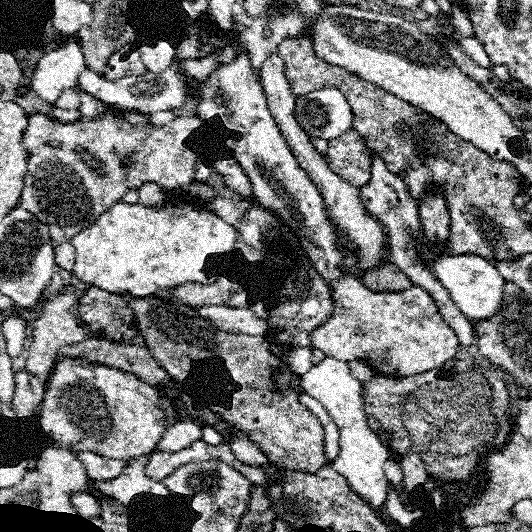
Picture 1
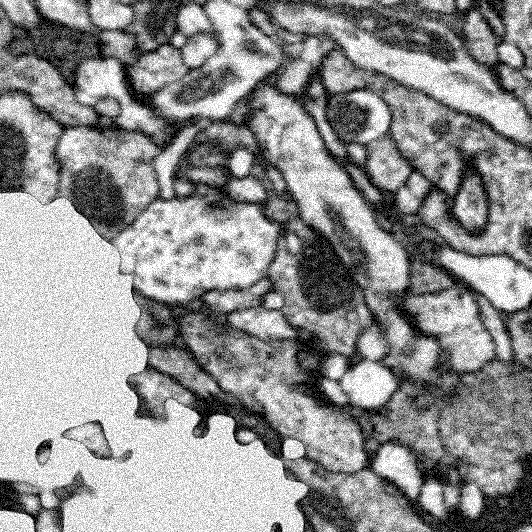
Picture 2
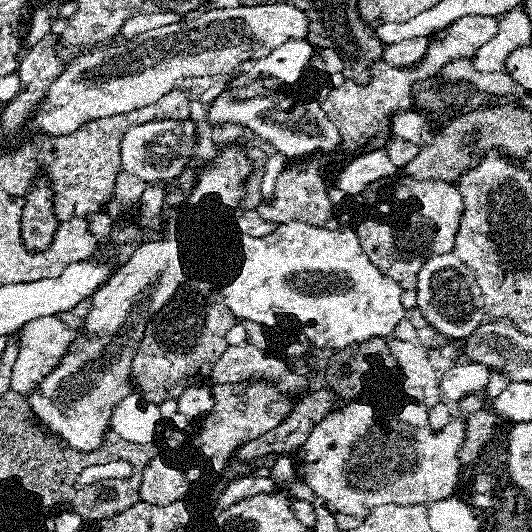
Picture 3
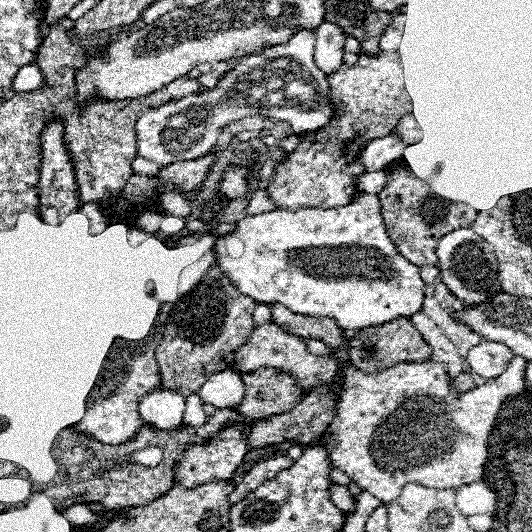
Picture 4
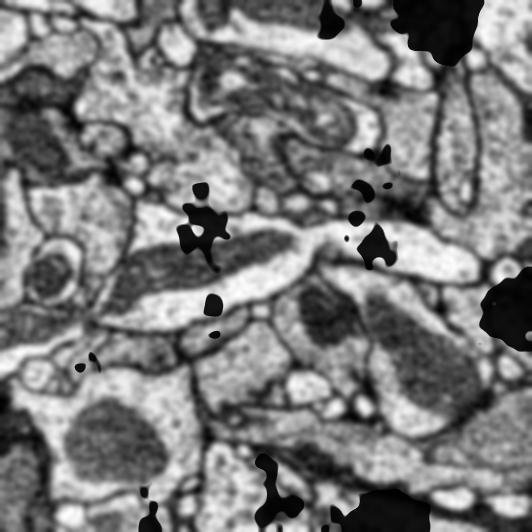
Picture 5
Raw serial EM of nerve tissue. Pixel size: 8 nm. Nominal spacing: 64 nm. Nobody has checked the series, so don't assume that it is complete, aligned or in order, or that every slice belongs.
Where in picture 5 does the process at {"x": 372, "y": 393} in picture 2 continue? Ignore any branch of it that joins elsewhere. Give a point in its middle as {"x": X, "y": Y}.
{"x": 365, "y": 405}

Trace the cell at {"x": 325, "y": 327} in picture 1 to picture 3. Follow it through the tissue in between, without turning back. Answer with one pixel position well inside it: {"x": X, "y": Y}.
{"x": 41, "y": 343}

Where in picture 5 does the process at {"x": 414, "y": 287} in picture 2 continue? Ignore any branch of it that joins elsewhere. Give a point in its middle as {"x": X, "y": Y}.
{"x": 431, "y": 292}

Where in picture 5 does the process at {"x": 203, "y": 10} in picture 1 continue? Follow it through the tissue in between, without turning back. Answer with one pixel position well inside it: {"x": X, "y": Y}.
{"x": 223, "y": 85}

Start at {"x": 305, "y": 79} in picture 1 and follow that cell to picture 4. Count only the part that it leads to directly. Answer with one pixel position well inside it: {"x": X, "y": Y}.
{"x": 2, "y": 175}

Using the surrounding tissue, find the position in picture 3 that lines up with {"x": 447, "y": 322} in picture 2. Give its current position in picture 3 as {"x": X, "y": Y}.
{"x": 56, "y": 354}

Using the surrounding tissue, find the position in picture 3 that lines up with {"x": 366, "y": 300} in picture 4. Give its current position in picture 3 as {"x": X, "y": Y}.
{"x": 344, "y": 322}

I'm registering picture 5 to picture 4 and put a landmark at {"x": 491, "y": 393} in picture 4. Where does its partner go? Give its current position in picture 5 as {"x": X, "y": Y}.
{"x": 40, "y": 406}

